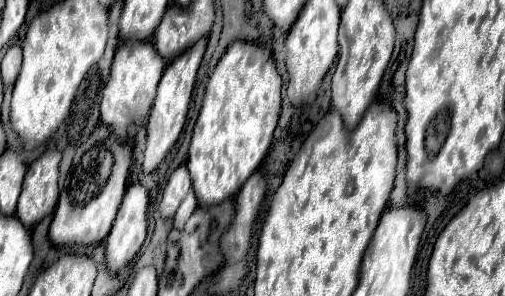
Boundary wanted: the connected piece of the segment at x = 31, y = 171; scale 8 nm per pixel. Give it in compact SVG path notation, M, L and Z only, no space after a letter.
M46 149L30 167L24 177L22 193L16 207L16 217L34 227L42 217L50 215L58 203L58 165L62 153Z

